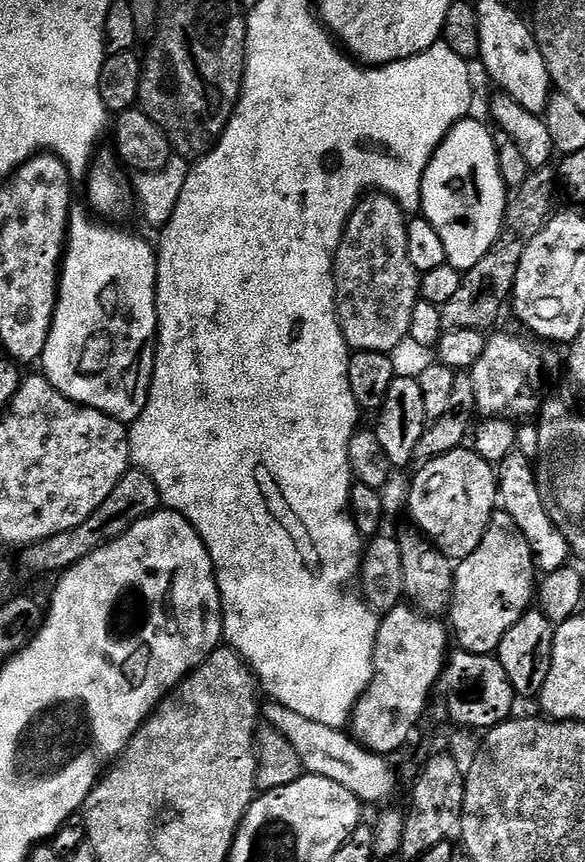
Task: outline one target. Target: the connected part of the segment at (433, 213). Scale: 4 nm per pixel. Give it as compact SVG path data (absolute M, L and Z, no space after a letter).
M472 119L459 120L438 146L424 171L420 199L423 219L428 220L434 230L438 230L438 238L442 238L442 246L446 246L448 264L462 274L470 271L474 262L481 260L490 250L490 246L494 246L494 238L498 238L502 230L502 218L509 194L509 189L502 182L502 174L498 174L498 154L494 150L489 125L479 124Z

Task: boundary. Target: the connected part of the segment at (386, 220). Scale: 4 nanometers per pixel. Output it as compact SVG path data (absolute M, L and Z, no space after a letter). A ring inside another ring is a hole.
M373 191L365 195L360 203L356 205L355 210L350 214L348 223L344 226L344 233L340 239L340 245L336 251L336 257L332 263L332 277L336 283L336 317L340 319L340 329L346 338L349 349L357 352L387 352L395 353L395 348L400 343L408 340L408 331L410 330L410 317L414 314L414 306L420 301L420 277L421 273L410 266L410 254L406 251L406 230L408 229L408 220L406 214L400 209L399 202L393 196L387 196L384 192Z

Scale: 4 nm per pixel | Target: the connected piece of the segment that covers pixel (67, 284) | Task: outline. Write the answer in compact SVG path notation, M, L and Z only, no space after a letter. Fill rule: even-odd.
M73 211L68 220L68 243L64 254L64 263L60 270L60 292L56 295L56 313L52 319L52 329L46 342L42 357L43 375L66 398L84 408L93 408L107 416L113 416L121 424L128 426L142 414L148 401L148 391L152 385L152 372L156 369L156 252L140 236L132 232L123 232L120 228L111 228L111 223L101 222L87 211Z

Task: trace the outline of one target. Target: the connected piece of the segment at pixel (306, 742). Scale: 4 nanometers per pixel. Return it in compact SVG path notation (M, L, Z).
M275 702L263 705L262 720L267 727L278 730L278 734L282 734L290 746L294 746L305 773L330 778L338 782L338 786L346 786L346 790L350 790L365 805L383 805L388 802L383 800L391 798L392 768L388 765L389 761L380 753L363 748L347 731L322 726L322 722L314 722L314 718L305 718L303 714L290 710L290 706Z

